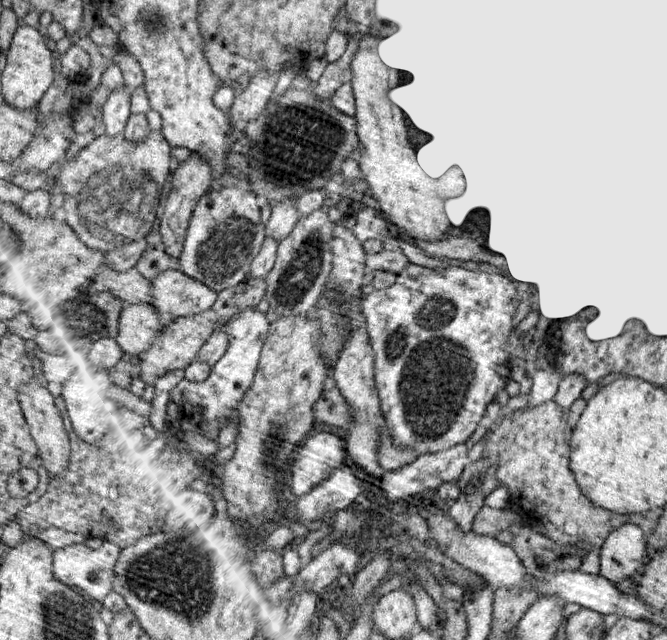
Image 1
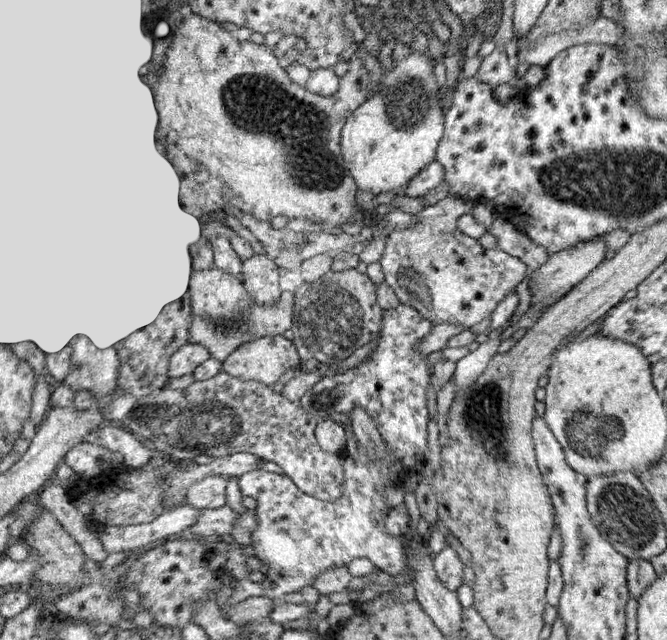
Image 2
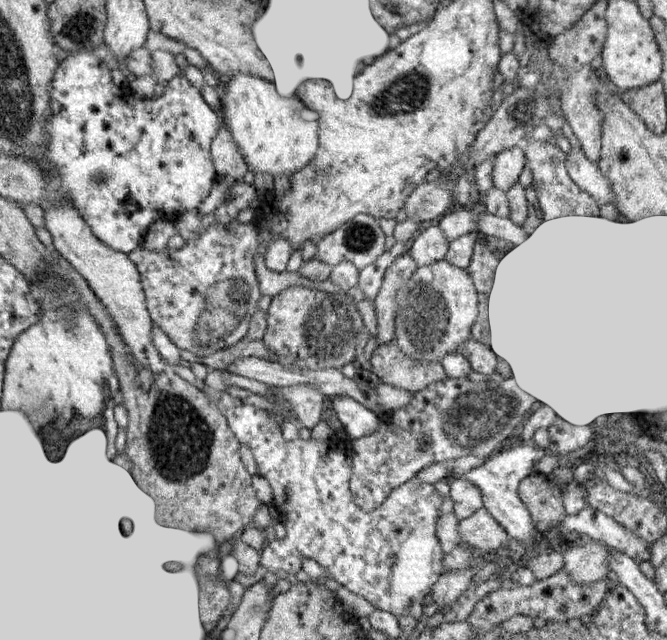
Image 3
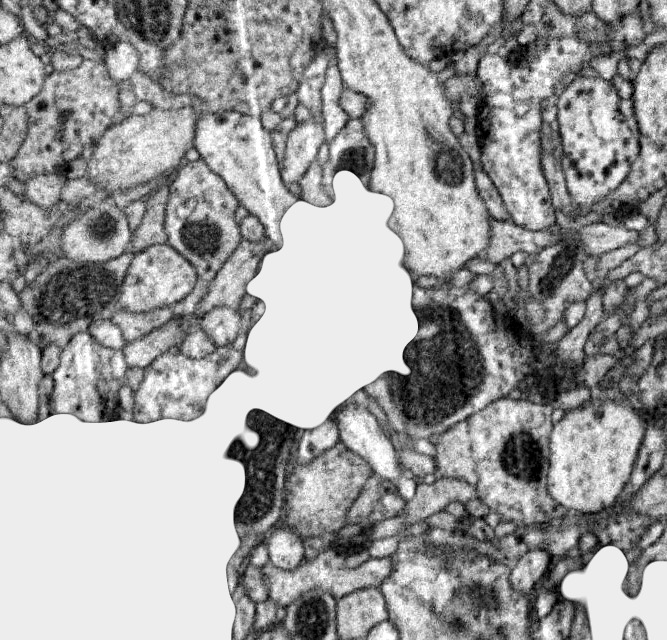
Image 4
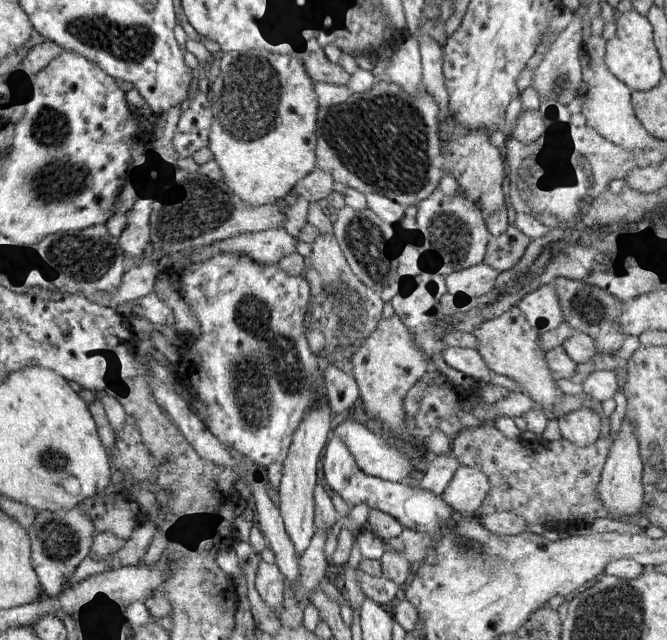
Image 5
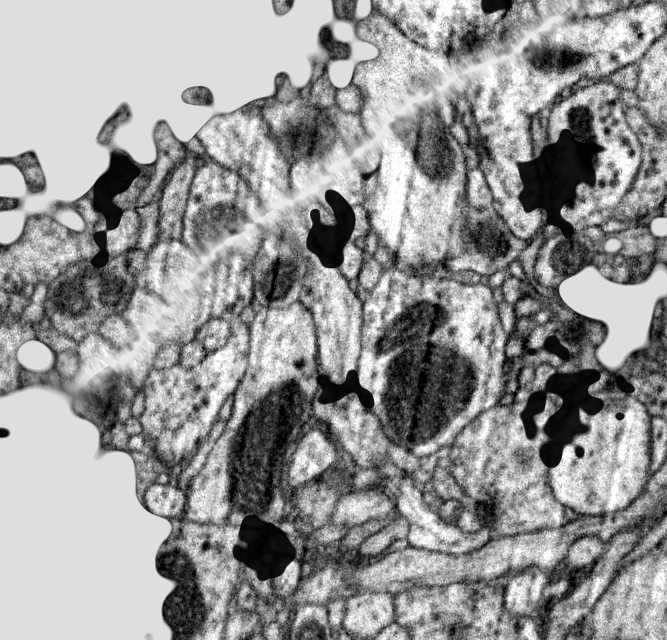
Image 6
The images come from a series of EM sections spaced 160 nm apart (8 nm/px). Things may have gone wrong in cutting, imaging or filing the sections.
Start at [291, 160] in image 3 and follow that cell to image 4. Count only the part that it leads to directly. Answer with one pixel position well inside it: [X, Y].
[422, 189]

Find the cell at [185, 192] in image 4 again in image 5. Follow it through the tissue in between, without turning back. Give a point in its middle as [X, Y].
[453, 238]

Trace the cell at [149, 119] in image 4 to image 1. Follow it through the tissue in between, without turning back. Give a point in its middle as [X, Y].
[110, 193]

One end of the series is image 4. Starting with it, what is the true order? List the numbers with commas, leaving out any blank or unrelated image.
4, 6, 1, 5, 2, 3

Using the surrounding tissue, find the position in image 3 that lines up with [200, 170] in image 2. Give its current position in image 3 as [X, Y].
[459, 163]

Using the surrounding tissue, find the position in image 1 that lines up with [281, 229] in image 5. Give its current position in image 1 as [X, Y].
[399, 251]

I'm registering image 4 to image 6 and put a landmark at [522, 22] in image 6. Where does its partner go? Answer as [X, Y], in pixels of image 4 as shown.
[513, 25]

